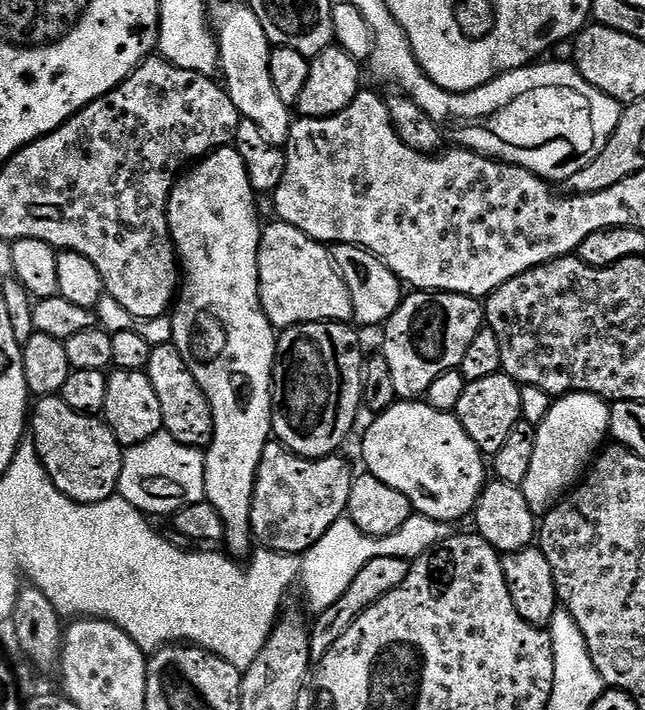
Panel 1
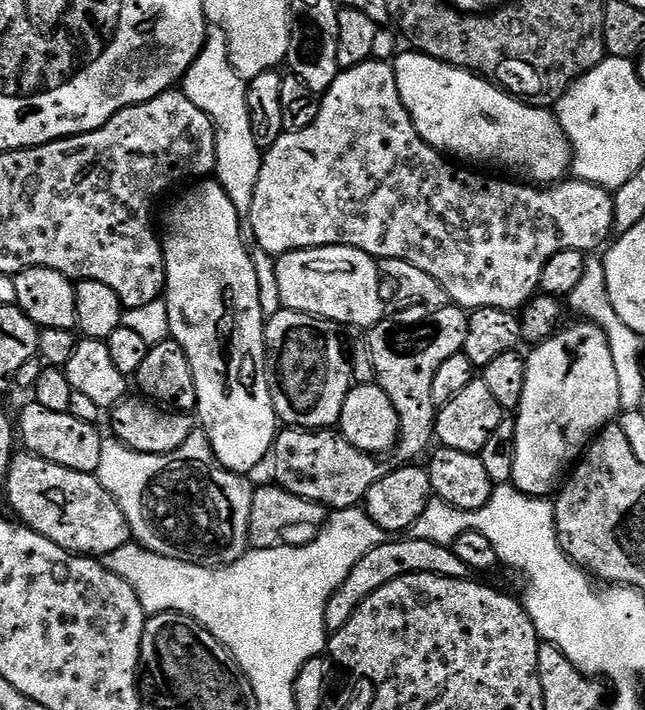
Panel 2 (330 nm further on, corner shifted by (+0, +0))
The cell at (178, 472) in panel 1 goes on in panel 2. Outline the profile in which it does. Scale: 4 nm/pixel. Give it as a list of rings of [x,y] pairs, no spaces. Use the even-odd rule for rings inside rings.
[[[193,430],[190,438],[173,452],[150,454],[127,448],[121,440],[105,438],[102,442],[102,462],[95,475],[99,482],[118,502],[130,526],[135,543],[154,554],[197,564],[203,568],[224,568],[238,562],[249,551],[248,519],[254,484],[247,475],[226,470],[218,462],[202,430]]]

